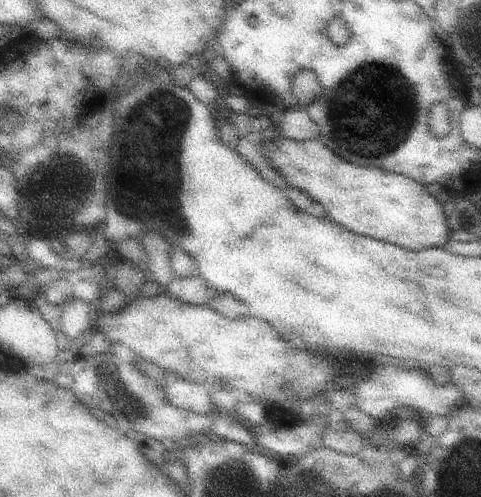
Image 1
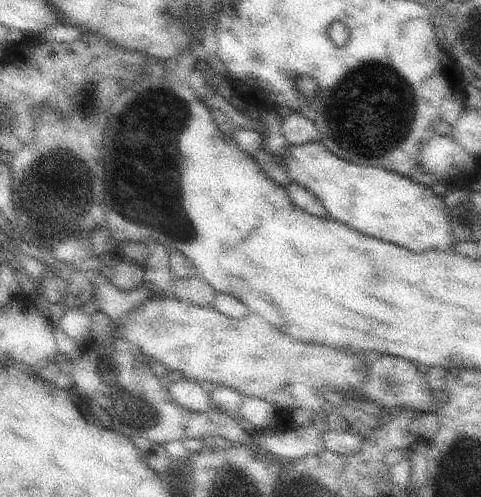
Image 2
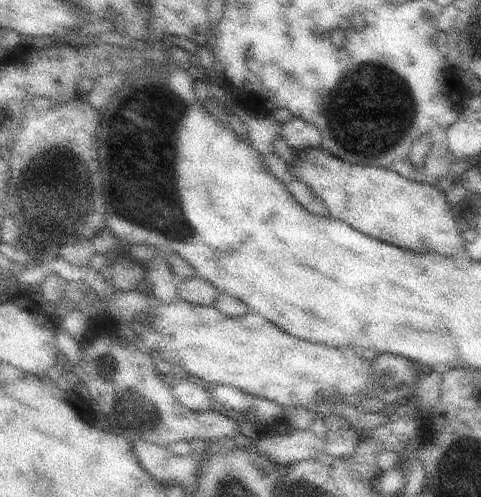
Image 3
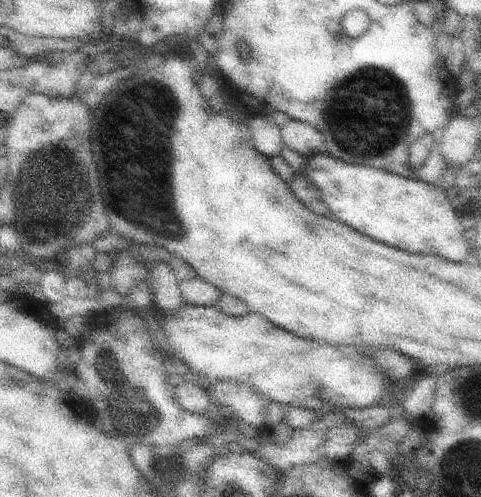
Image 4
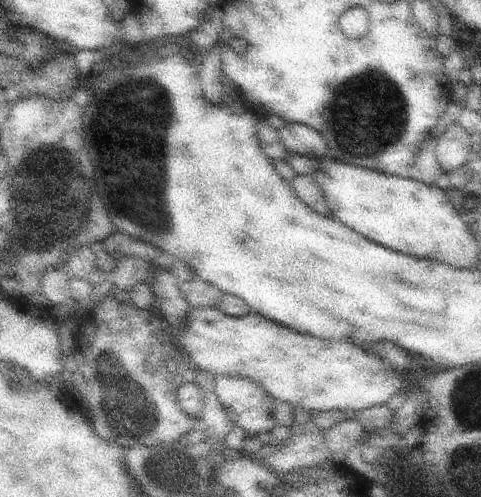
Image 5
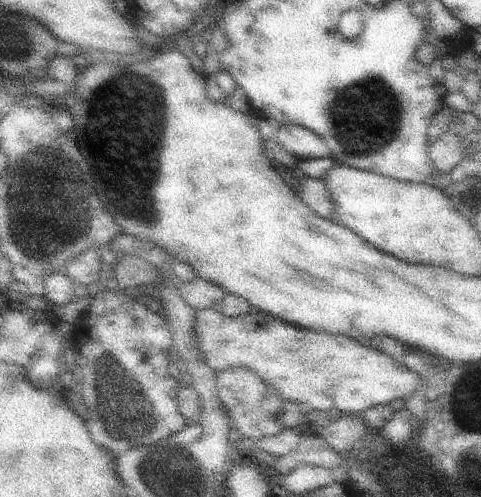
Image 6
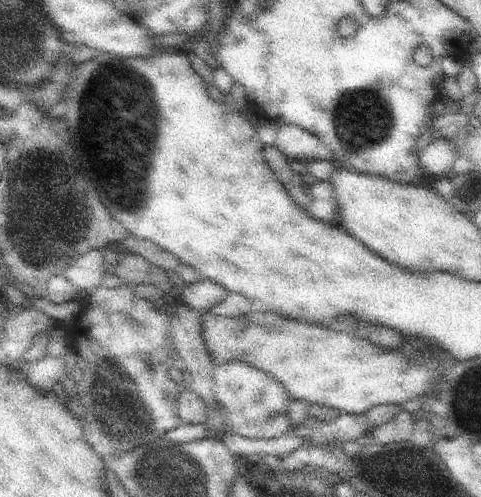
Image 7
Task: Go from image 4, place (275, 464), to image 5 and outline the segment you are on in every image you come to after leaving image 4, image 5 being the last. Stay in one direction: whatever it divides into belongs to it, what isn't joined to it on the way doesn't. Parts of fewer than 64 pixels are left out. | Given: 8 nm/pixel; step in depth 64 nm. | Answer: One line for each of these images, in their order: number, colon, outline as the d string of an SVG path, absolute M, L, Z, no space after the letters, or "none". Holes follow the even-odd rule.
5: M313 422L305 426L291 426L293 438L281 448L273 446L261 446L259 456L261 462L265 460L275 472L295 472L297 468L315 468L329 464L329 454L327 454L327 442L325 434L319 426Z

